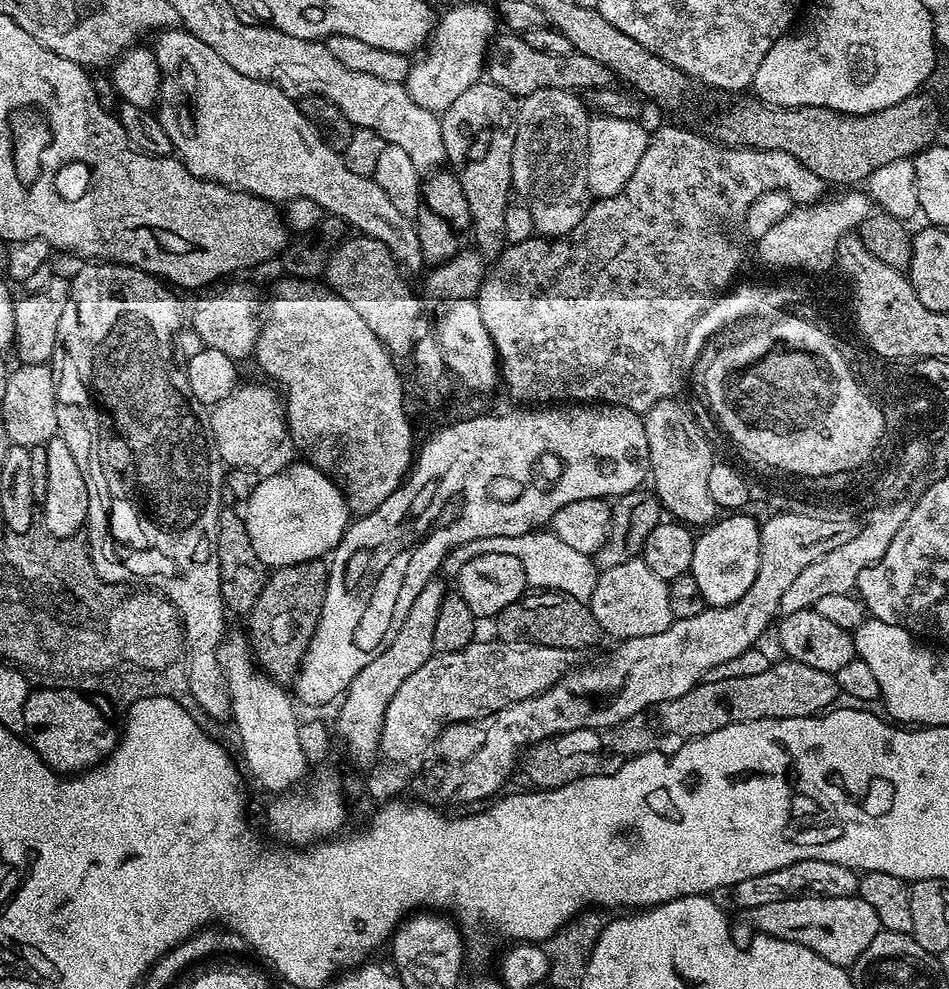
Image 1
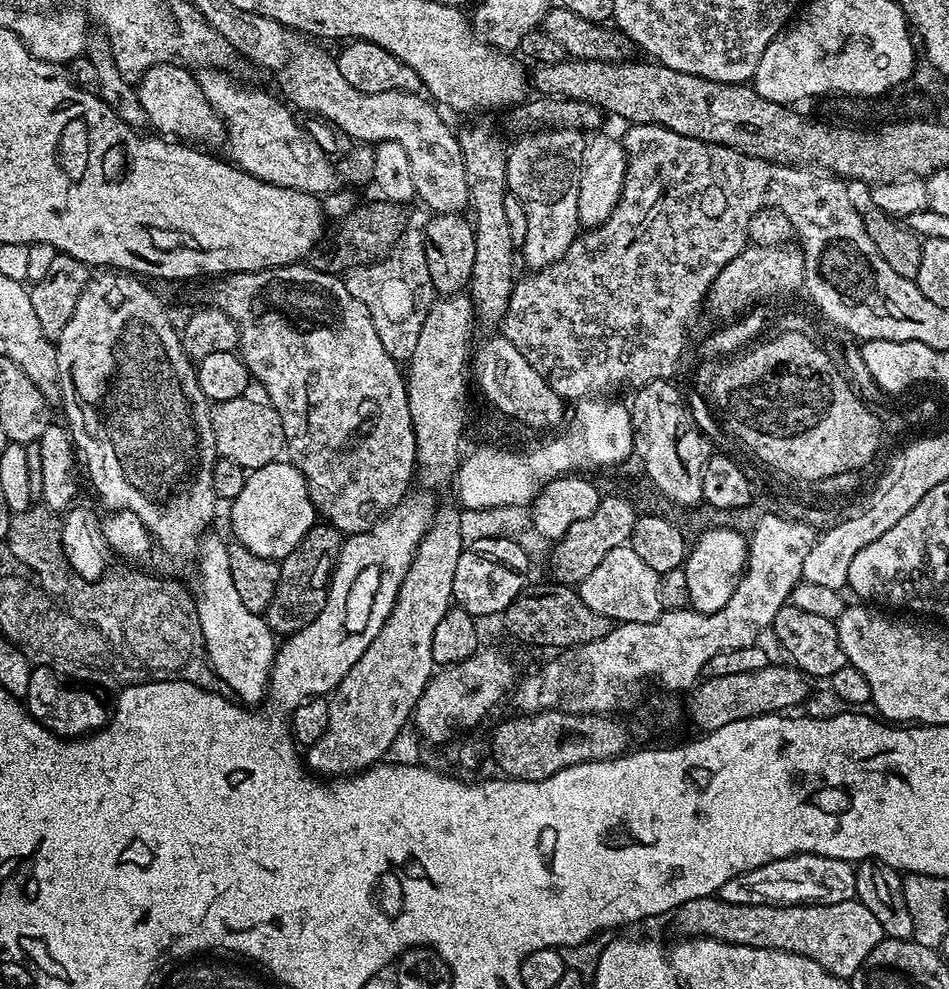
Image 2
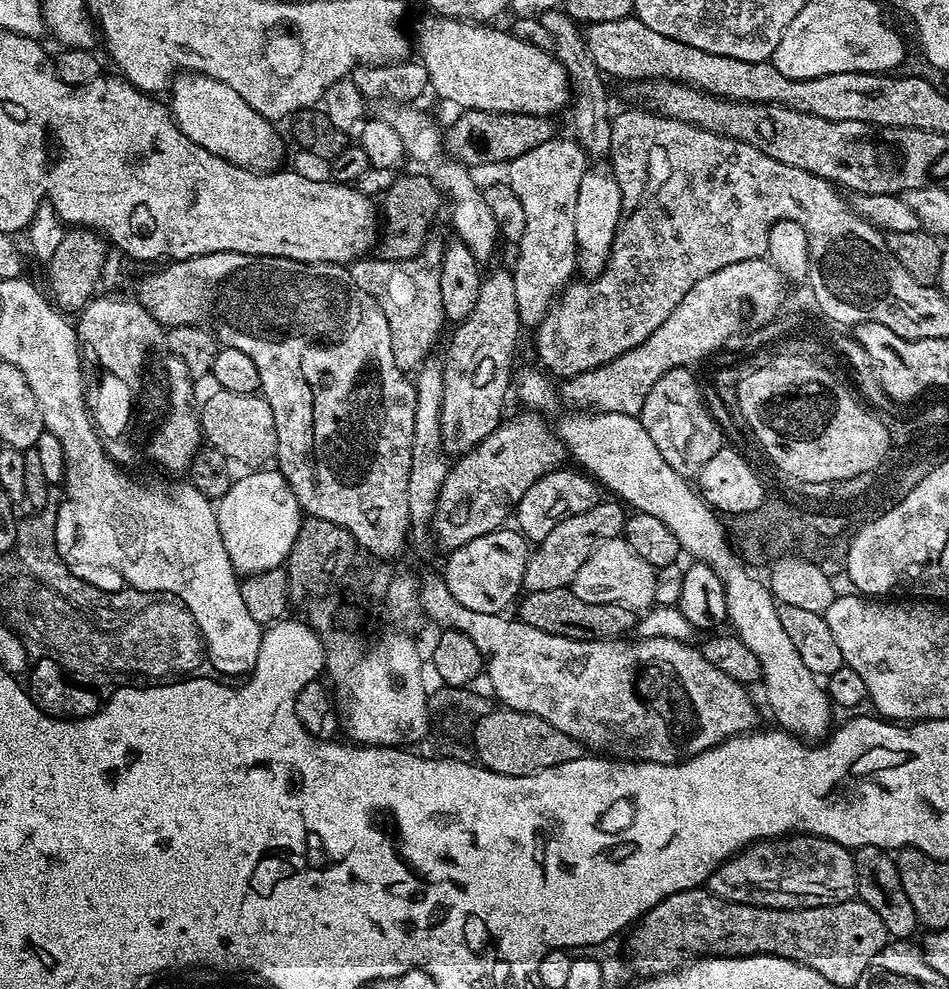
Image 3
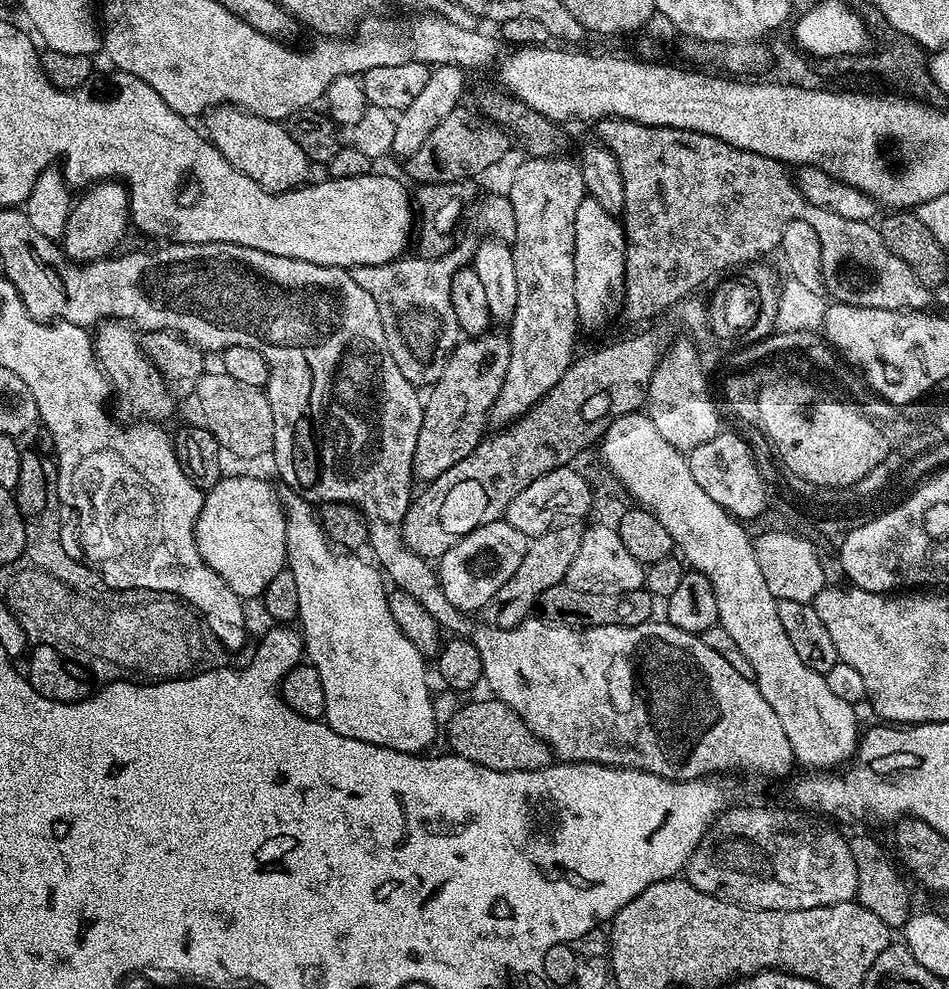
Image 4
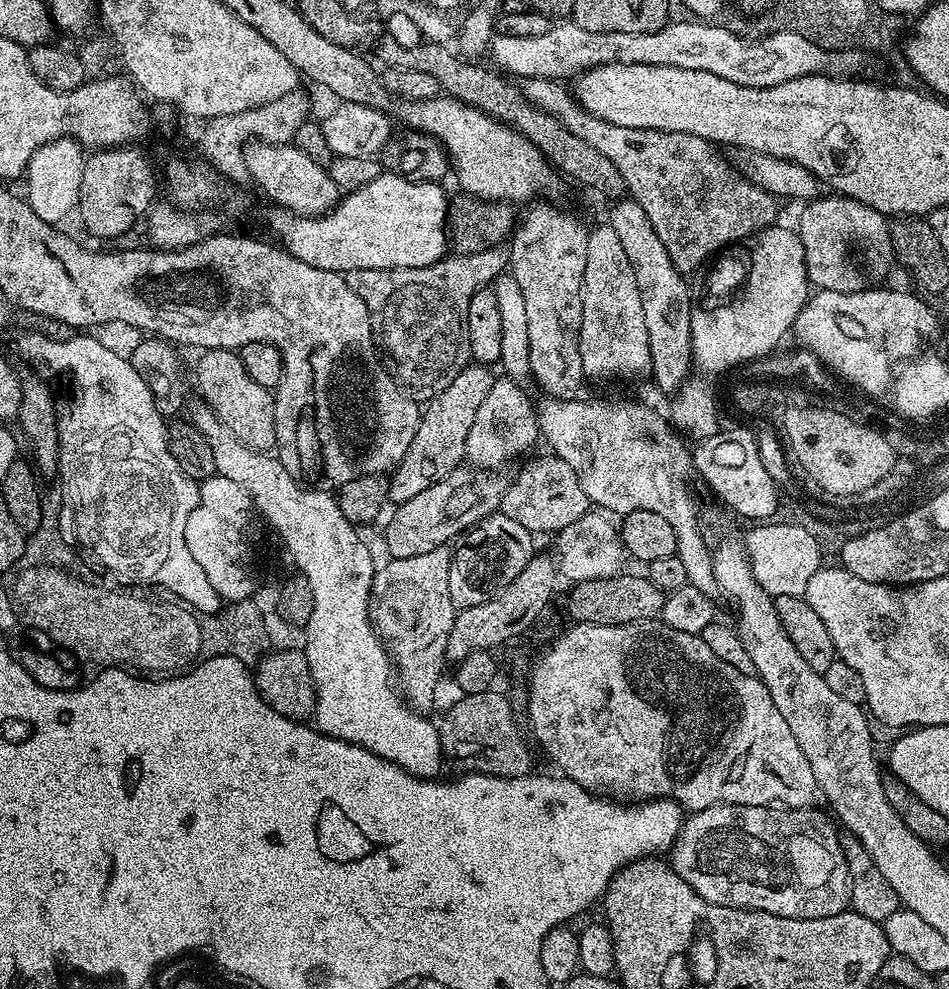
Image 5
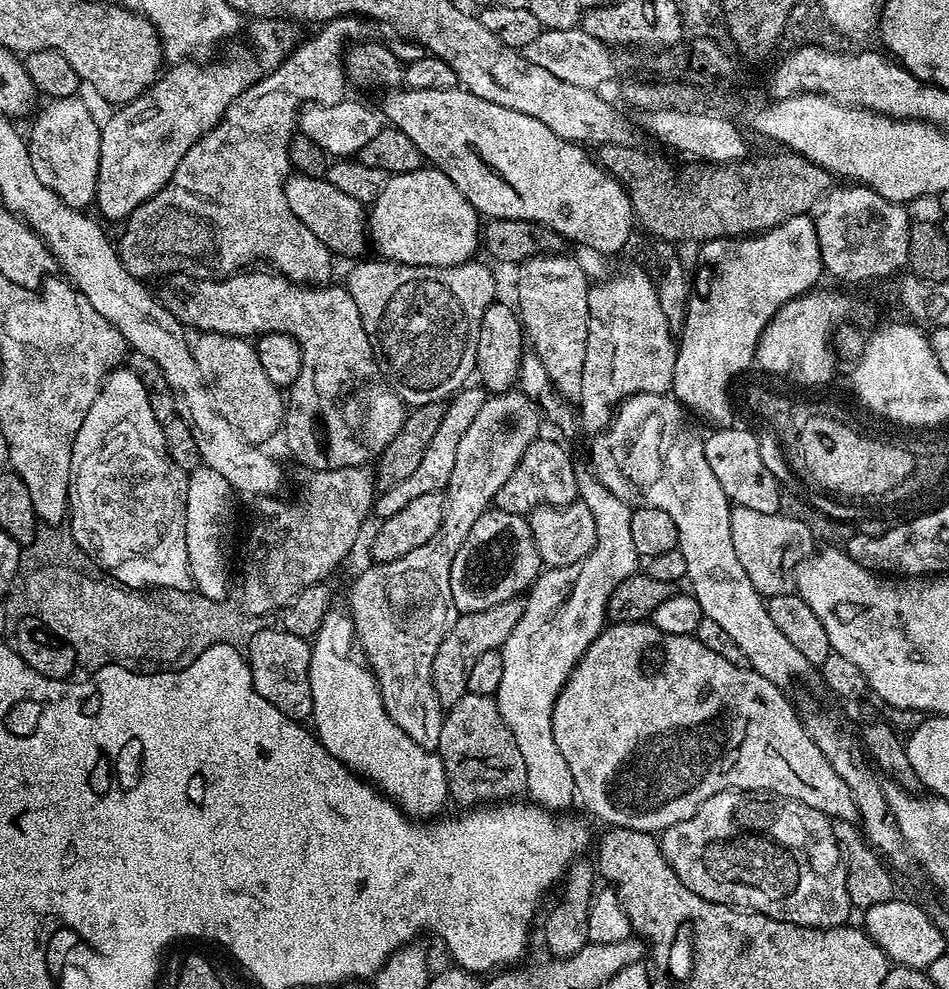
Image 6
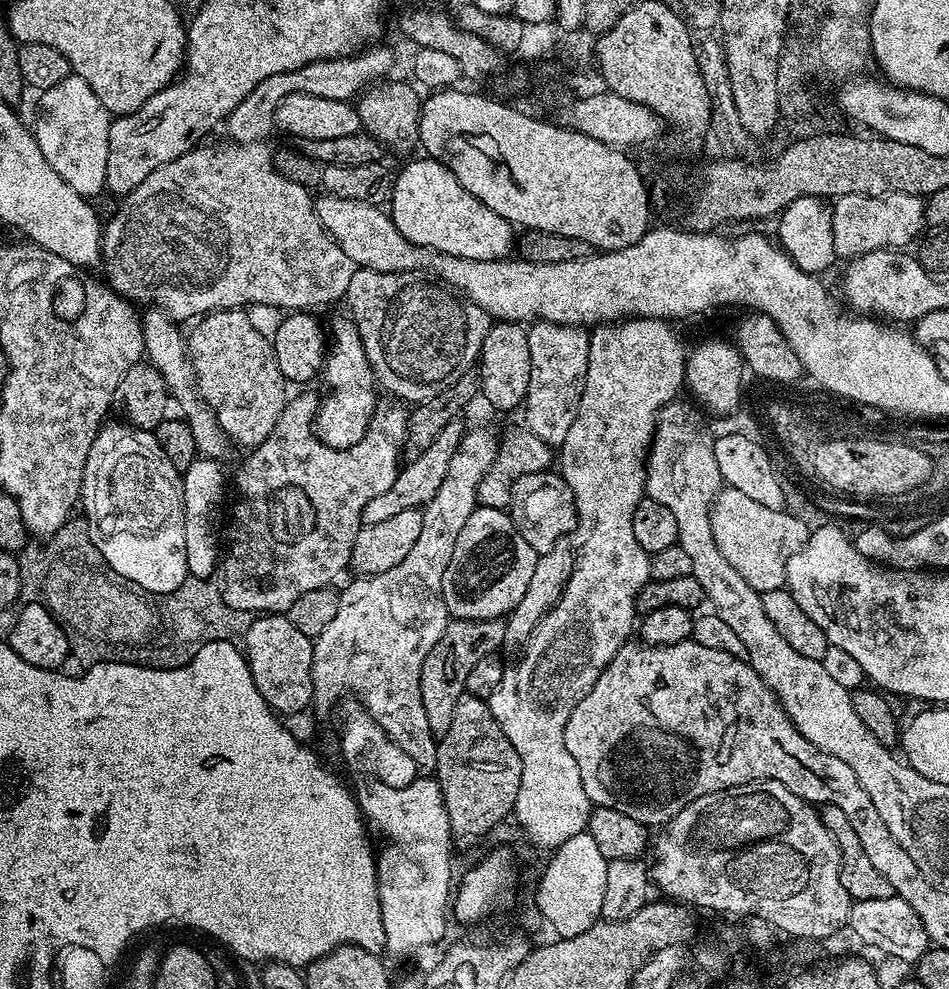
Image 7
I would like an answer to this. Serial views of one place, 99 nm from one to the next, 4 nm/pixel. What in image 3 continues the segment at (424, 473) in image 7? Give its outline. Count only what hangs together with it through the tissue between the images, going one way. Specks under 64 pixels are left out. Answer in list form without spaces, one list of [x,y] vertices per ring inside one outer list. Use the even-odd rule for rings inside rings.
[[[507,267],[489,276],[487,273],[481,279],[474,310],[455,328],[448,353],[442,359],[441,446],[448,454],[463,454],[478,446],[478,442],[502,423],[504,399],[508,392],[510,396],[508,378],[512,374],[512,355],[516,352],[516,339],[522,333],[522,325],[518,298],[514,298],[514,278]]]

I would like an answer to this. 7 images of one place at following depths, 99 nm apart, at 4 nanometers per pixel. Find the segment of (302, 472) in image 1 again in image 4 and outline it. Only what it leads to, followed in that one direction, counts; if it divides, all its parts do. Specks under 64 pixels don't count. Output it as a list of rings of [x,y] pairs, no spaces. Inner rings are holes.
[[[225,475],[219,480],[213,488],[204,492],[204,505],[196,519],[196,545],[198,552],[201,554],[206,565],[210,566],[215,573],[228,586],[230,590],[234,590],[234,594],[238,594],[241,600],[251,602],[252,599],[263,597],[266,586],[270,586],[270,581],[274,579],[274,574],[285,571],[288,555],[286,554],[286,518],[284,517],[284,505],[281,504],[277,489],[272,489],[264,480],[259,480],[256,476],[228,476]]]

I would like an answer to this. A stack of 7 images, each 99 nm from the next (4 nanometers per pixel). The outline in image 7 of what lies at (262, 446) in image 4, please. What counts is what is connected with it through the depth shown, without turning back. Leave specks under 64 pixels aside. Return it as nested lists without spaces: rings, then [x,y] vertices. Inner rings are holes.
[[[222,308],[208,313],[195,325],[197,328],[193,330],[192,336],[190,332],[186,347],[192,360],[192,372],[196,376],[196,389],[215,414],[218,426],[228,435],[233,445],[241,444],[244,450],[251,450],[268,437],[270,430],[274,430],[286,403],[286,381],[278,370],[269,337],[263,336],[252,325],[252,320],[246,313],[238,308]]]

